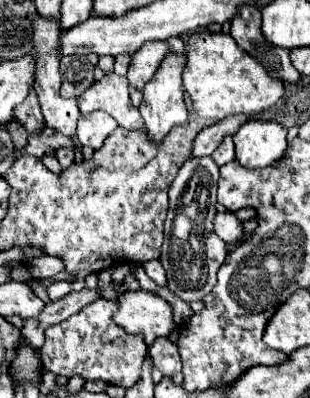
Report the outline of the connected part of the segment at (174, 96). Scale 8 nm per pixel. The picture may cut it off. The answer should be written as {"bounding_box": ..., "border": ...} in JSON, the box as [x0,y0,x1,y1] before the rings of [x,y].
{"bounding_box":[139,55,189,143],"border":[[[167,55],[159,67],[159,71],[155,73],[155,77],[145,85],[143,89],[143,101],[139,105],[139,113],[145,119],[145,131],[149,135],[149,139],[153,139],[155,143],[161,143],[163,137],[171,131],[171,127],[175,125],[187,125],[189,121],[189,113],[187,107],[183,103],[183,85],[181,85],[181,71],[185,67],[185,57],[179,55]]]}

